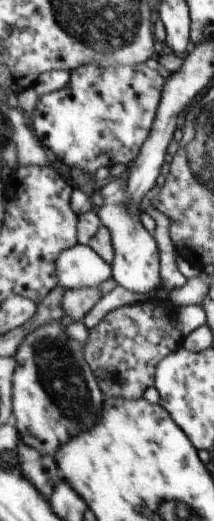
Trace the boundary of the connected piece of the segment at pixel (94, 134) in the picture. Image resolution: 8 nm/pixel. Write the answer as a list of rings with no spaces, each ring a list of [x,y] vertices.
[[[146,64],[116,68],[84,66],[68,74],[70,84],[64,90],[40,96],[34,112],[26,114],[30,130],[64,172],[66,168],[80,168],[94,176],[102,166],[130,166],[150,136],[166,80],[156,70],[146,68]]]

